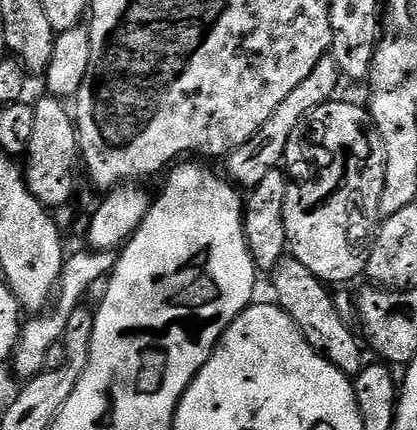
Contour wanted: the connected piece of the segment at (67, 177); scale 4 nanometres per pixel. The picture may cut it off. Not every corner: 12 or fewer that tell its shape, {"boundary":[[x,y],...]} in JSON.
{"boundary":[[34,104],[25,156],[29,193],[66,208],[79,137],[68,104]]}

